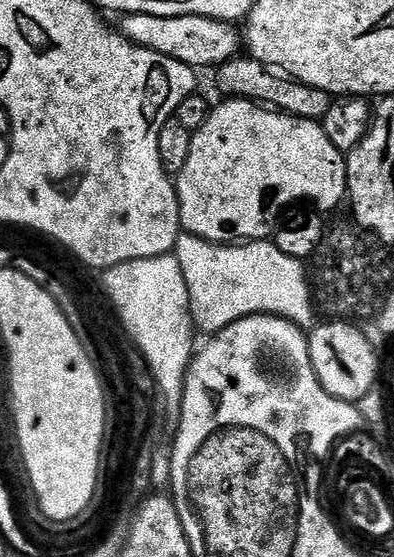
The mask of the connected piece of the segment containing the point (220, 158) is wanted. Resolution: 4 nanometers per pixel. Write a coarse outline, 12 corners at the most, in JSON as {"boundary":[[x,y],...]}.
{"boundary":[[223,98],[176,177],[182,231],[269,240],[333,213],[346,155],[321,122]]}

